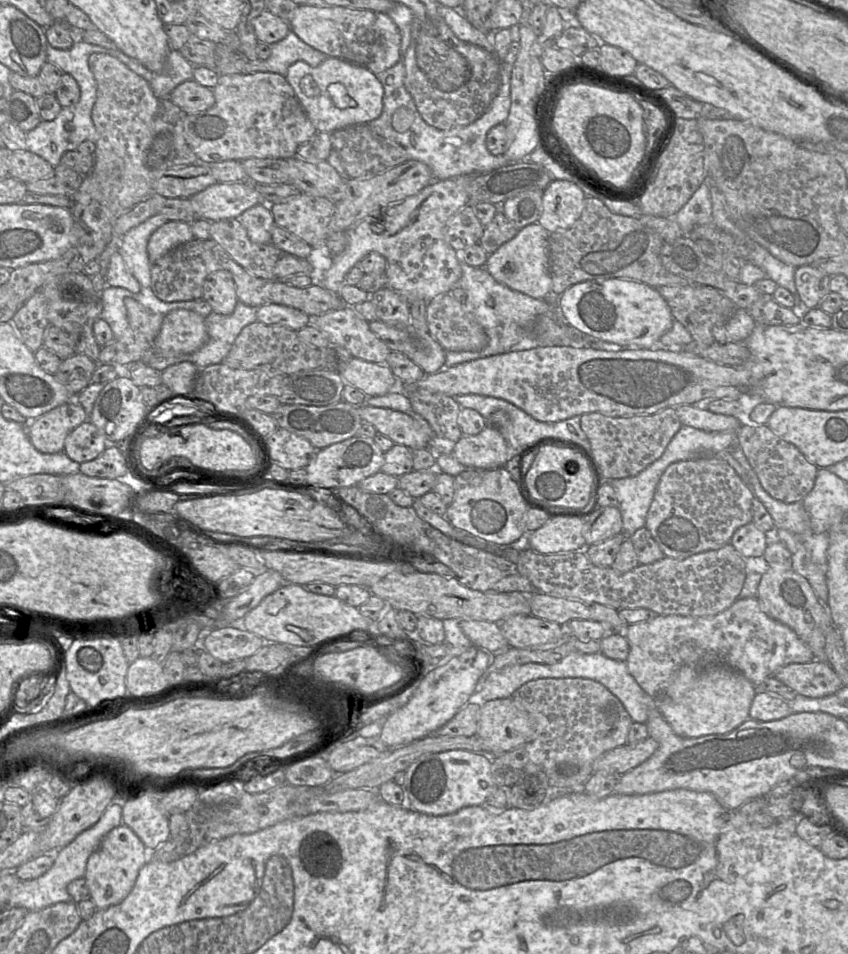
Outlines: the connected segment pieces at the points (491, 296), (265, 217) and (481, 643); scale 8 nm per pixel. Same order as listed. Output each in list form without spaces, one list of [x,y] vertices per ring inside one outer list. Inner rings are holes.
[[[461,261],[461,269],[462,276],[454,288],[462,288],[466,292],[465,310],[483,327],[488,336],[488,344],[480,351],[447,351],[445,367],[492,355],[535,348],[534,322],[541,315],[553,313],[555,307],[550,306],[544,299],[532,298],[497,282],[484,267],[475,268]]]
[[[266,203],[255,205],[244,211],[239,222],[245,228],[250,240],[257,244],[268,244],[272,240],[272,229],[275,226],[274,217]]]
[[[460,620],[460,627],[470,641],[491,655],[509,648],[500,623],[484,620]]]

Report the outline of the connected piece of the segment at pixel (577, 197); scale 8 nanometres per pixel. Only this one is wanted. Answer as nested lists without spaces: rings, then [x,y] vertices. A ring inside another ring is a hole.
[[[553,180],[543,190],[542,214],[538,223],[549,233],[570,228],[580,218],[585,199],[585,193],[575,184]]]

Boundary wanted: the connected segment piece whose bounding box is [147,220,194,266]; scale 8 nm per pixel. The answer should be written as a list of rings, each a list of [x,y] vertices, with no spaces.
[[[168,221],[150,236],[147,246],[150,266],[175,247],[193,240],[191,225],[184,221]]]

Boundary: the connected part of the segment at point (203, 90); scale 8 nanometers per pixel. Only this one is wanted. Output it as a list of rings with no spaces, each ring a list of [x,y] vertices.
[[[194,79],[179,84],[170,93],[170,100],[188,115],[206,111],[215,104],[212,89]]]

